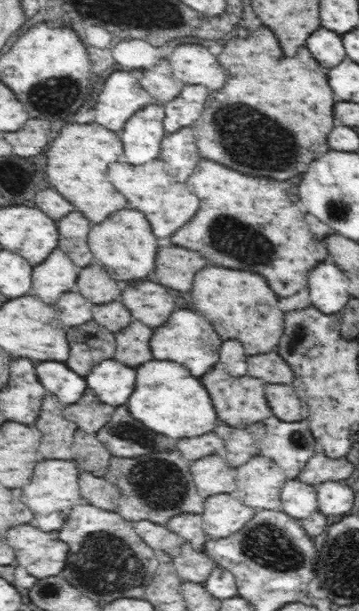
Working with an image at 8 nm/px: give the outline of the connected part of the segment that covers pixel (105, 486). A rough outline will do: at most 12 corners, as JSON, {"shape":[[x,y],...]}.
{"shape":[[81,471],[80,493],[88,504],[118,508],[120,492],[104,477]]}

